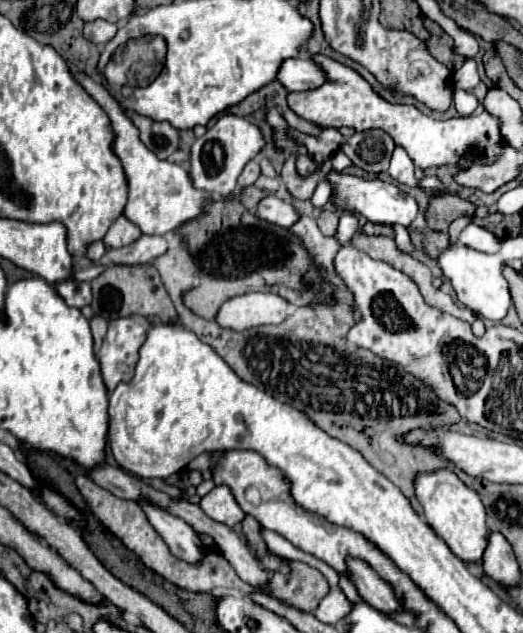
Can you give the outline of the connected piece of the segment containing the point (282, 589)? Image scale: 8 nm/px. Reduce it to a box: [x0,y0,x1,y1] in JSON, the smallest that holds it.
[272,562,328,612]

